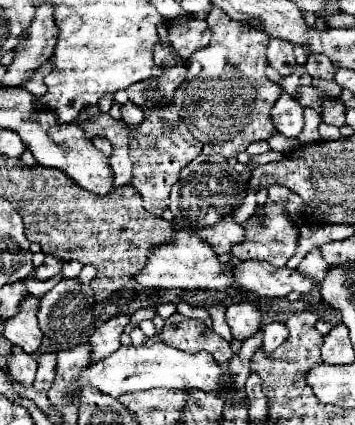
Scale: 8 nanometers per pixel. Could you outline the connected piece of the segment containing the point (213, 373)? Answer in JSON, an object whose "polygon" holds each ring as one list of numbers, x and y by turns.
{"polygon":[[156,342,152,346,120,346,120,350,112,352,108,358,94,362,92,366,88,366,88,370,82,370,74,390,82,390,86,384,90,384,100,392,106,392,118,398,126,392,136,392,136,390,152,390,152,388,174,388,174,390,190,388,194,390,198,388,204,392,220,394,226,402,236,406,242,402,234,396,236,394,234,378,236,376,230,374,224,366,220,366,220,362,216,362,212,354,208,352,188,354,164,342]]}

